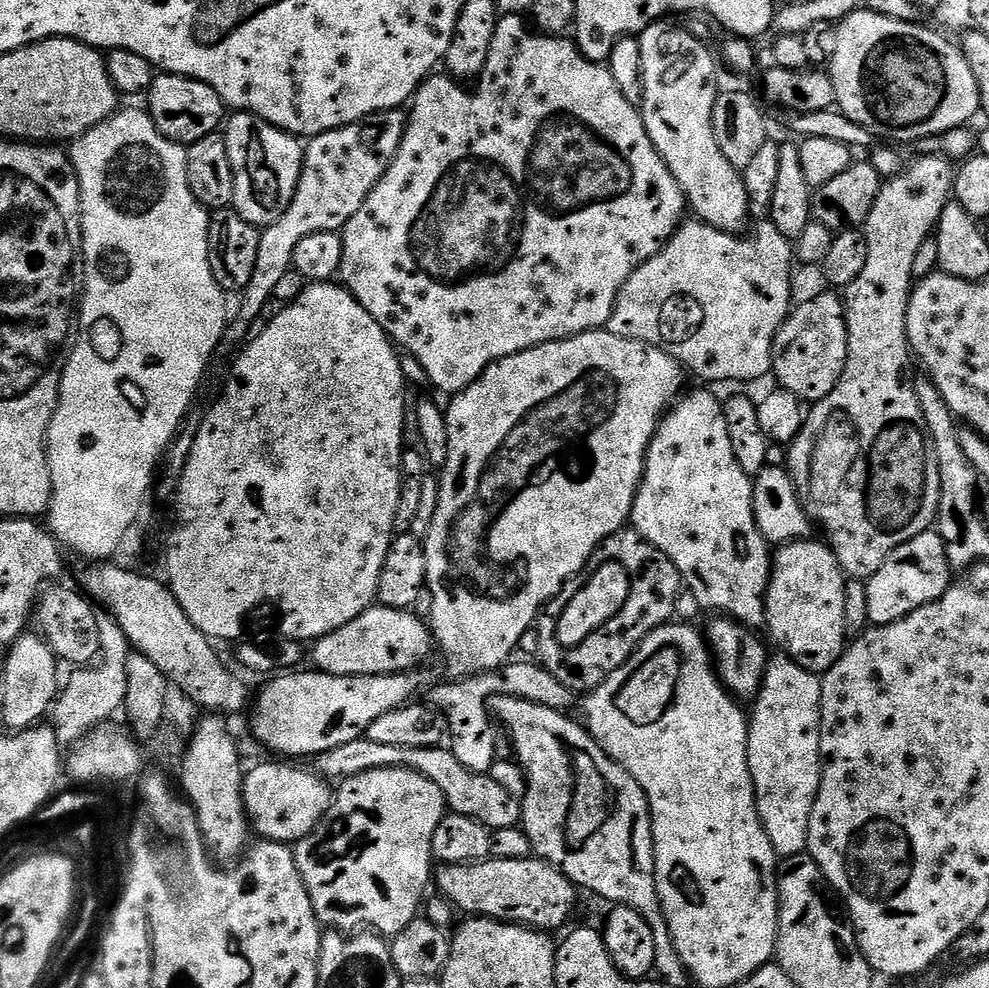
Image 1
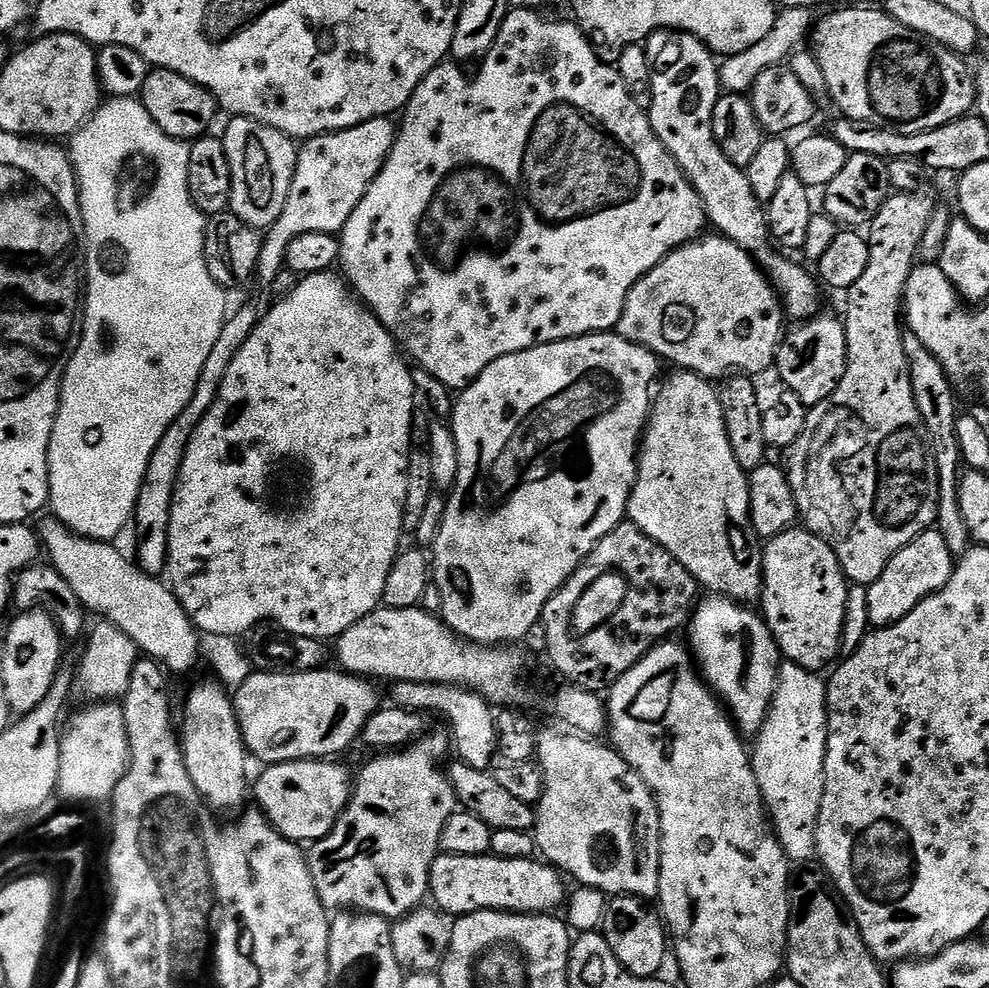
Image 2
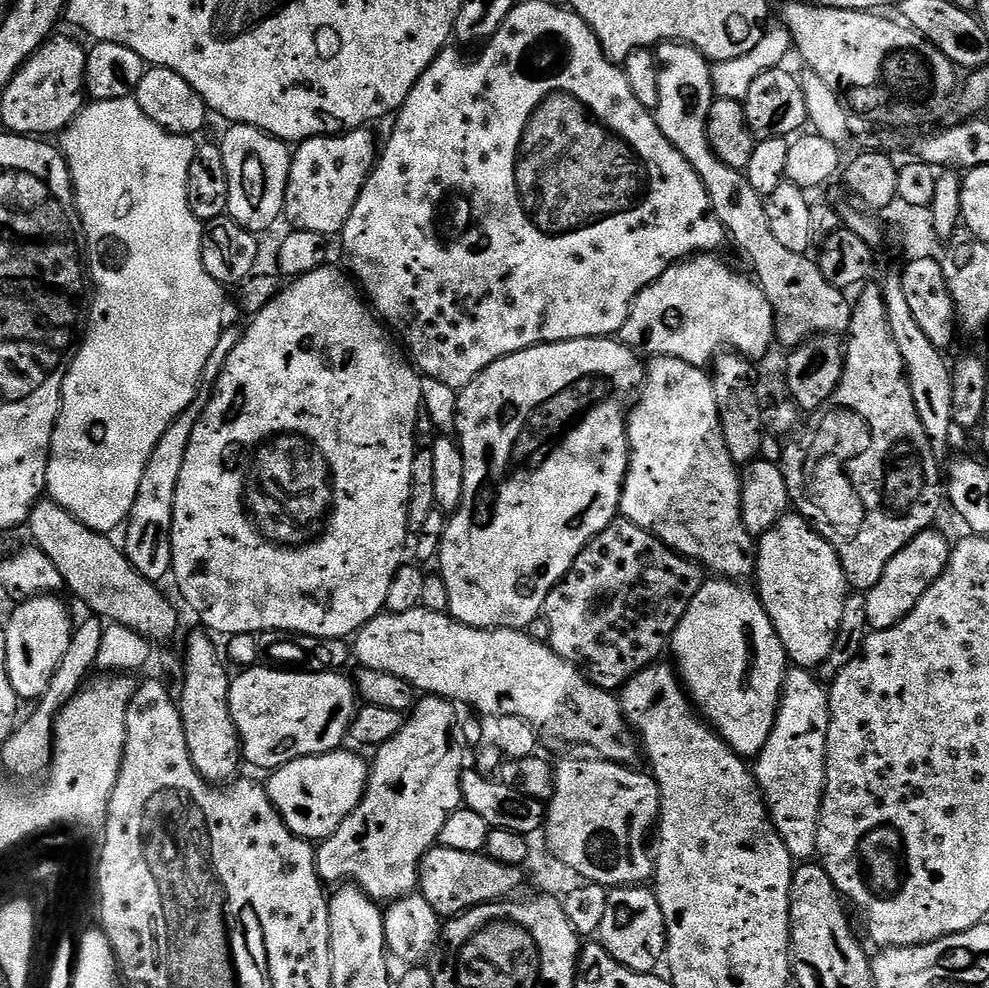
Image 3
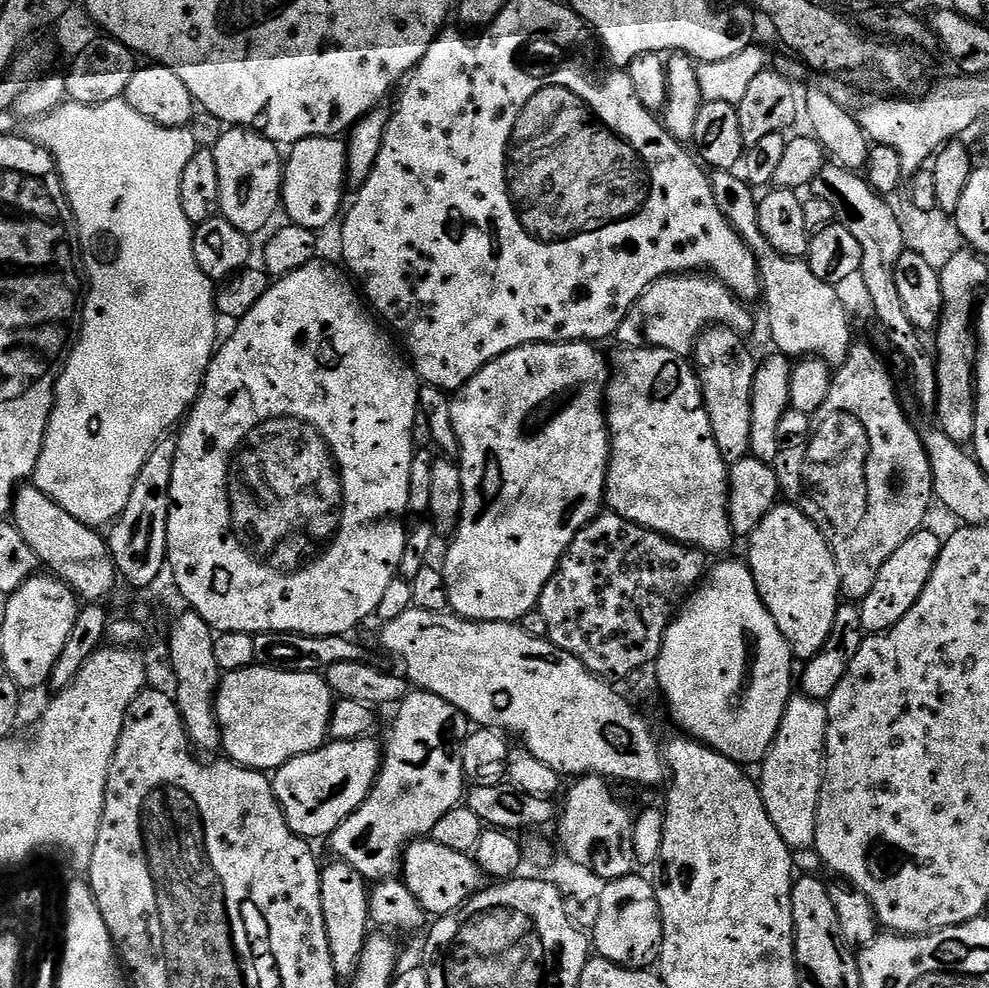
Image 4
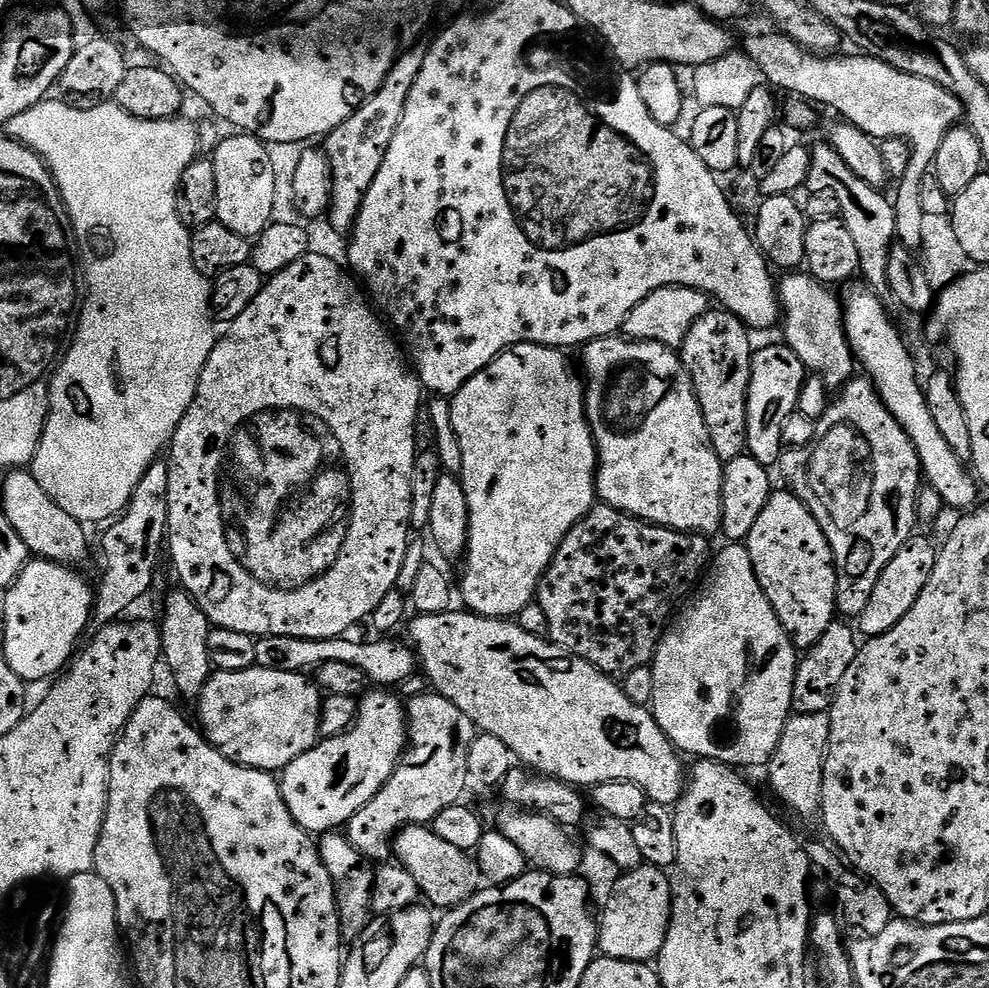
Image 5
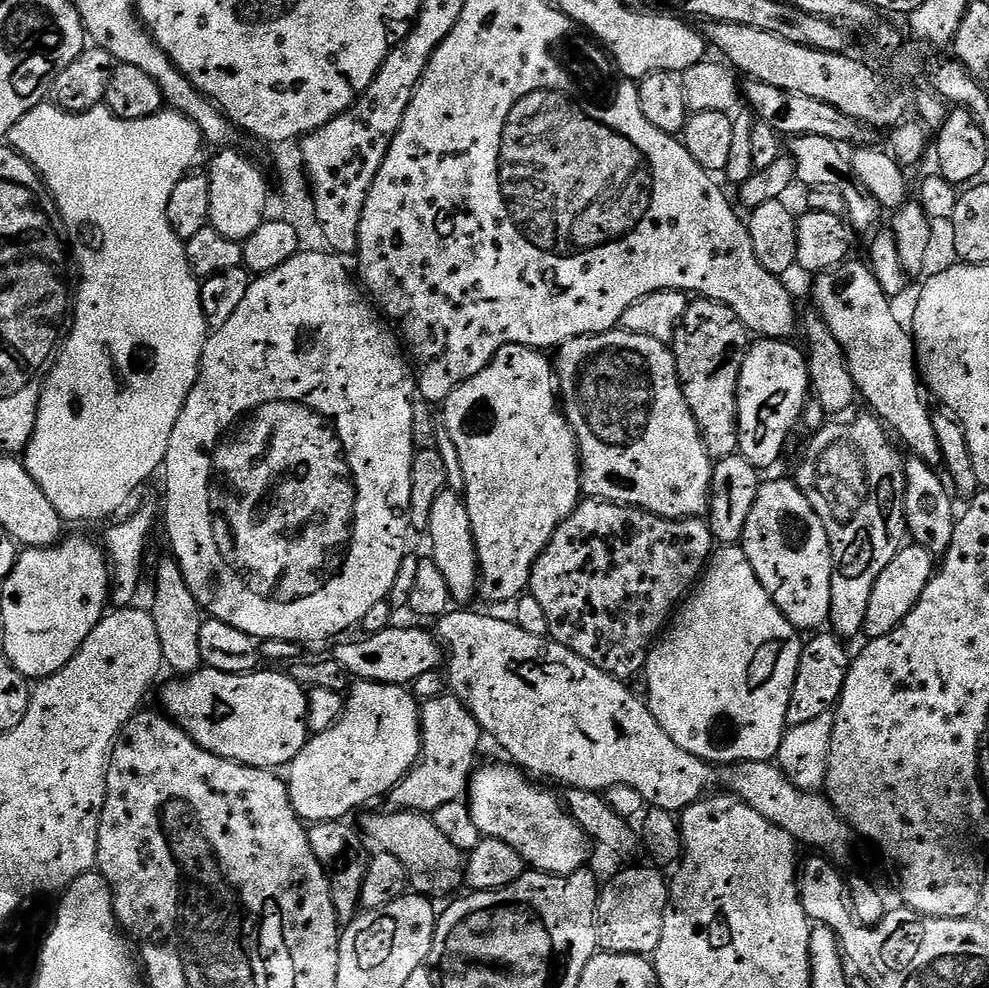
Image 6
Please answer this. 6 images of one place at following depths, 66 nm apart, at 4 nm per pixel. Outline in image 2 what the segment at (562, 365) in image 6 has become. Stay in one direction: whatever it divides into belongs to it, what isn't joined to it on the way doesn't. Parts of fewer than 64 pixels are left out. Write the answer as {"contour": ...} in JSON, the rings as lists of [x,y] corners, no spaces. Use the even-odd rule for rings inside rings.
{"contour":[[[683,370],[673,373],[664,389],[663,384],[659,389],[654,411],[642,437],[636,484],[632,488],[632,497],[628,499],[627,519],[658,542],[658,546],[678,558],[701,589],[708,588],[704,590],[737,602],[759,601],[764,591],[764,549],[752,524],[750,476],[730,446],[720,392],[712,389],[715,387],[698,374]]]}

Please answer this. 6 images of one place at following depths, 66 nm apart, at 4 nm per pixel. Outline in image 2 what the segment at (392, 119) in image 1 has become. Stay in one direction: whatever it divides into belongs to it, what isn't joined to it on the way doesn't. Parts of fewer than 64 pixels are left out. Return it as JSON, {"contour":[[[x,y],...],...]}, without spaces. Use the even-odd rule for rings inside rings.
{"contour":[[[386,116],[374,118],[341,132],[327,132],[324,136],[313,136],[299,149],[294,182],[290,188],[286,206],[278,222],[267,229],[260,245],[260,264],[256,268],[256,276],[259,279],[262,278],[266,283],[272,284],[279,278],[280,271],[285,271],[286,268],[290,242],[294,242],[299,236],[315,232],[339,234],[344,231],[346,222],[350,222],[350,214],[354,214],[357,206],[364,201],[368,187],[376,181],[376,175],[384,169],[388,155],[396,146],[398,128],[395,123],[392,123],[393,121]],[[248,304],[241,312],[233,311],[224,321],[222,334],[218,336],[218,342],[214,344],[214,350],[210,352],[210,358],[206,360],[206,366],[202,368],[194,398],[170,426],[170,430],[164,435],[162,442],[158,444],[150,458],[134,513],[137,556],[135,559],[143,572],[149,572],[154,577],[159,577],[165,571],[168,562],[168,527],[172,513],[172,496],[176,492],[176,479],[180,477],[180,467],[184,461],[188,443],[191,442],[202,418],[214,406],[222,382],[226,378],[226,370],[230,370],[230,364],[234,362],[234,358],[242,350],[242,346],[248,341],[253,330],[256,329],[261,315],[262,308],[256,304]]]}

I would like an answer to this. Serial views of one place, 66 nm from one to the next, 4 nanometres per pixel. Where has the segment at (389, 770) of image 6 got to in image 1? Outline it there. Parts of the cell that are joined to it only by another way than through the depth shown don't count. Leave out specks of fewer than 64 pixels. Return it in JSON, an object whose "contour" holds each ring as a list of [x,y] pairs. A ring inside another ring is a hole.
{"contour":[[[276,762],[280,764],[260,764],[257,768],[249,767],[244,778],[244,806],[248,813],[251,827],[257,837],[264,840],[274,840],[289,846],[309,839],[312,831],[324,820],[324,815],[331,813],[334,808],[334,788],[324,777],[304,768],[291,768],[291,763]]]}

